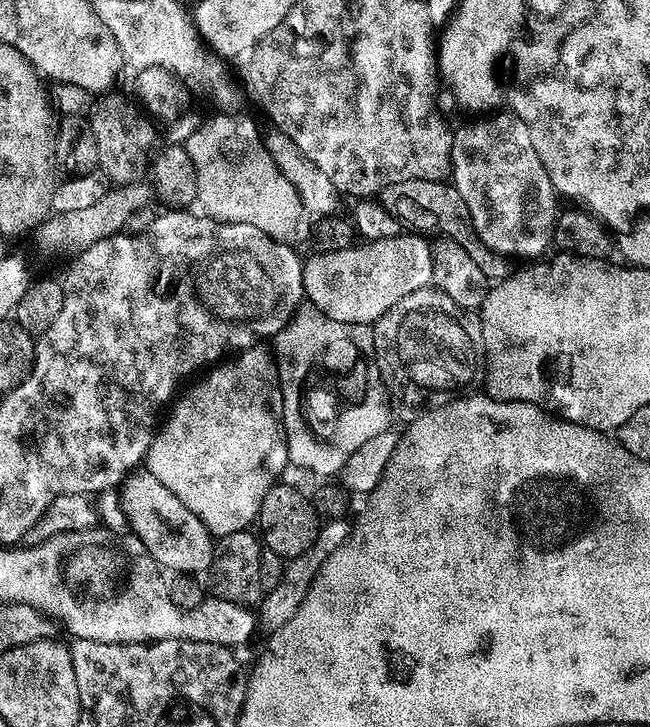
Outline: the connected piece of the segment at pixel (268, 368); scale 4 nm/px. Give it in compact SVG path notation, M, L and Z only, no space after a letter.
M253 346L243 349L243 351L239 353L239 356L240 360L230 361L231 359L229 359L227 362L217 363L215 367L207 373L209 376L206 377L205 380L197 379L195 381L197 384L194 385L184 397L181 395L179 399L171 405L171 408L173 407L172 413L170 413L170 408L170 411L167 413L167 416L169 415L168 421L166 421L166 416L163 423L159 425L156 435L152 437L152 445L146 457L146 470L150 474L154 474L154 478L158 478L158 482L162 482L162 486L166 486L166 490L170 490L170 494L174 494L178 498L178 502L182 502L182 506L186 506L186 510L190 510L195 514L195 516L206 525L213 537L216 538L251 529L253 525L257 523L260 515L262 498L266 498L266 494L277 484L281 477L283 477L280 475L283 474L284 467L287 469L290 464L288 459L288 440L284 436L284 422L282 419L282 409L280 407L280 378L278 375L278 365L274 359L273 353L269 351L269 349L267 352L264 346Z

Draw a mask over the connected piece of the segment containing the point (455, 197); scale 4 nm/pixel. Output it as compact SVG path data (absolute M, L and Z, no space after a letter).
M407 180L386 186L378 194L378 202L386 212L396 217L405 229L416 234L423 234L428 238L444 237L462 246L470 258L474 258L478 270L486 274L489 282L499 282L513 275L509 257L499 256L494 250L490 250L478 238L478 234L472 225L472 219L466 208L466 202L462 202L462 194L452 187L451 183L443 180Z

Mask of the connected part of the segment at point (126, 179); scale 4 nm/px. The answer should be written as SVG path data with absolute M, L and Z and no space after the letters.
M116 94L105 95L101 99L105 100L101 104L99 101L98 107L90 116L94 138L98 142L99 171L107 176L113 185L138 184L149 175L158 152L155 128L157 125L131 99L123 100L120 96L112 95Z

